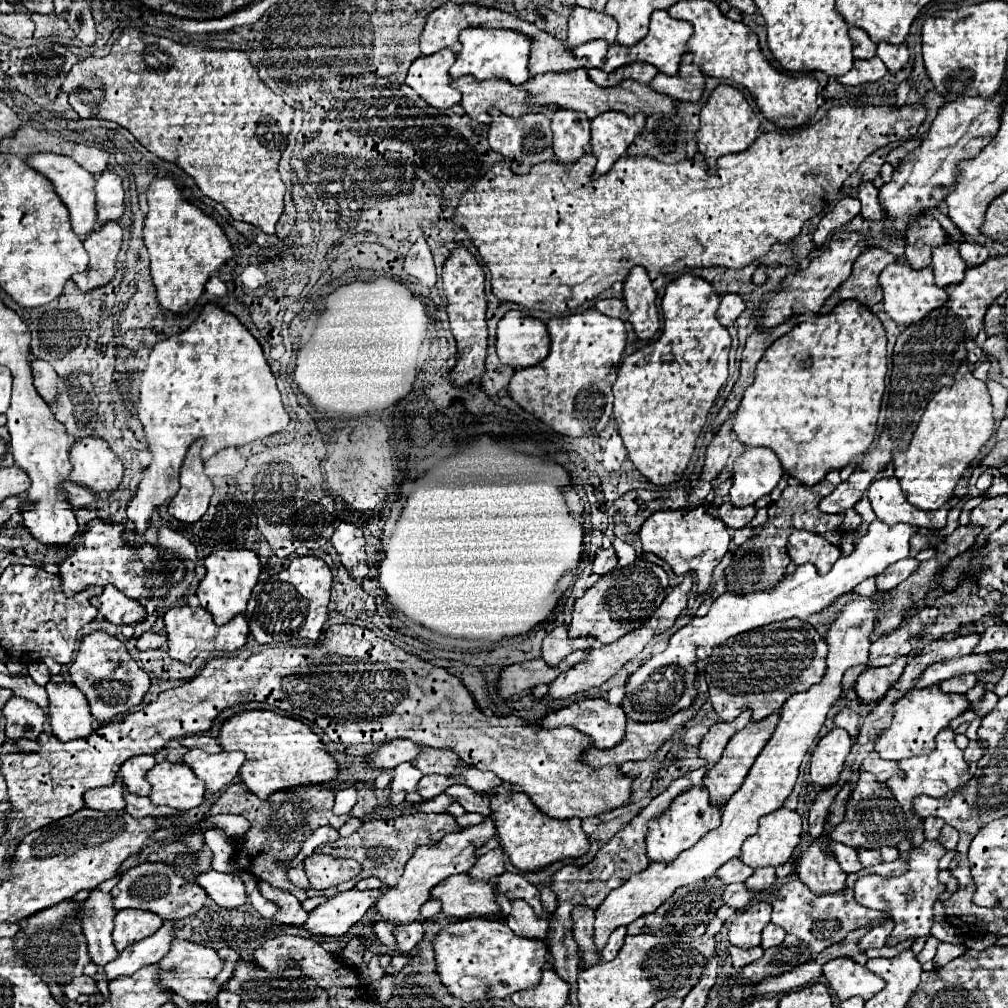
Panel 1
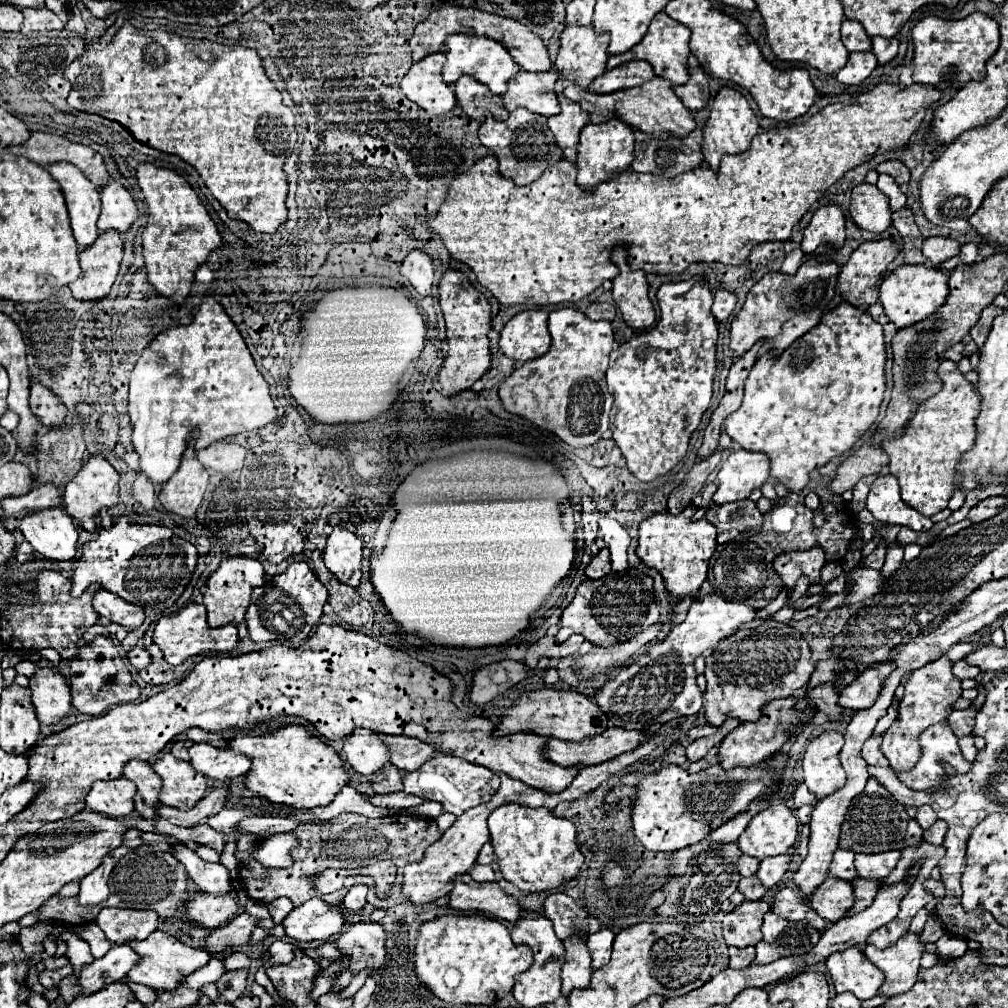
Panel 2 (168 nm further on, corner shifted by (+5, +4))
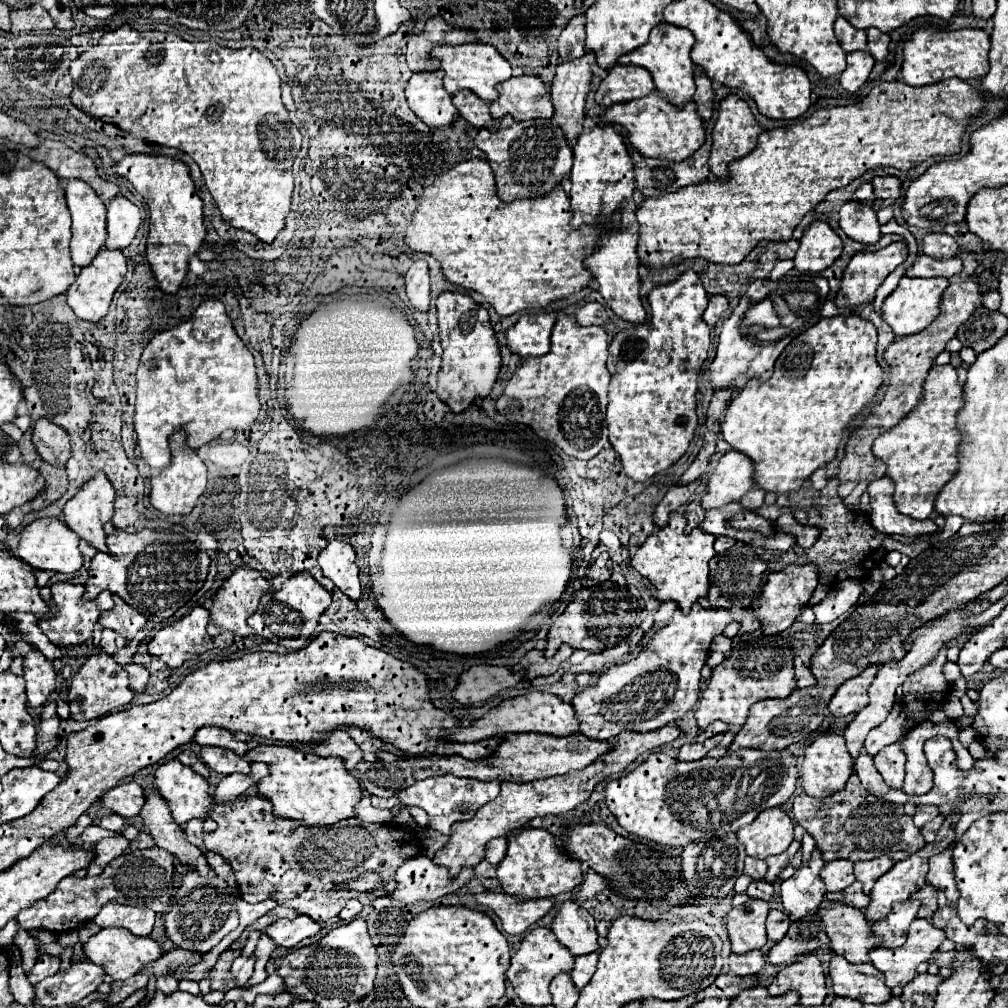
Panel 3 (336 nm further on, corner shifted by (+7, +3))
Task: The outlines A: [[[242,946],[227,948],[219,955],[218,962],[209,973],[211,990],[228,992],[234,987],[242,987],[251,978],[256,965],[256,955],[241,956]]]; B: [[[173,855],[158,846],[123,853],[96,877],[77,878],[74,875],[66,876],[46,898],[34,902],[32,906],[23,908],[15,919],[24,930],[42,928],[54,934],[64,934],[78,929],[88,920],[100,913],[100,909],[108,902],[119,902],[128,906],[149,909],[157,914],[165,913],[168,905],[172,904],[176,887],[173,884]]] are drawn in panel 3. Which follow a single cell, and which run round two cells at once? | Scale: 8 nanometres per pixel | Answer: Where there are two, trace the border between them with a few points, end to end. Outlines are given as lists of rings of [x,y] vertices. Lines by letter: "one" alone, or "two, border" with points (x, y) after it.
A: two, border (240, 954), (230, 967), (230, 972), (237, 986)
B: one

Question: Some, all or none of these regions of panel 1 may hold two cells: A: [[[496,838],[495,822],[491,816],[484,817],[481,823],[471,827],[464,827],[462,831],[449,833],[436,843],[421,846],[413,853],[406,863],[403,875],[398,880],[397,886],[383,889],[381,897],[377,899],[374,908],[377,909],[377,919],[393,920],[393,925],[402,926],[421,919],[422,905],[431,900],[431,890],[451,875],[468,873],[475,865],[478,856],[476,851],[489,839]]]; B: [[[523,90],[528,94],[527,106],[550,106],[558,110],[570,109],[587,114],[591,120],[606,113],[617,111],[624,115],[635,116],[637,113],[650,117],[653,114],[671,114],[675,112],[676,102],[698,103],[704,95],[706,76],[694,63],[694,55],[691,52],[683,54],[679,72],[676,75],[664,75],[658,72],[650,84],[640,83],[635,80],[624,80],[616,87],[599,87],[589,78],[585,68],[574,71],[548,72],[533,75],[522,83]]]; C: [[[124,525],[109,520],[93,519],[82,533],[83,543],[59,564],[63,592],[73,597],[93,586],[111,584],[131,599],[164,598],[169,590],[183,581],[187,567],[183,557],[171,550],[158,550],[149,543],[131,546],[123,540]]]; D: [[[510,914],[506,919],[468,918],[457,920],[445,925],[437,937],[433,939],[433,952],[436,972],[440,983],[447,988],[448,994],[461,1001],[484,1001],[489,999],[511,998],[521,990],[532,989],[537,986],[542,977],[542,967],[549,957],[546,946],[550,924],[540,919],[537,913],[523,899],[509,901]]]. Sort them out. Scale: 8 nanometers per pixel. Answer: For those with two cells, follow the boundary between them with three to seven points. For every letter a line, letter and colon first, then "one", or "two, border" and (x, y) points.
A: one
B: two, border (650, 84), (654, 90), (667, 94), (676, 101)
C: one
D: two, border (505, 919), (506, 924), (517, 935), (526, 938), (538, 938), (545, 943)

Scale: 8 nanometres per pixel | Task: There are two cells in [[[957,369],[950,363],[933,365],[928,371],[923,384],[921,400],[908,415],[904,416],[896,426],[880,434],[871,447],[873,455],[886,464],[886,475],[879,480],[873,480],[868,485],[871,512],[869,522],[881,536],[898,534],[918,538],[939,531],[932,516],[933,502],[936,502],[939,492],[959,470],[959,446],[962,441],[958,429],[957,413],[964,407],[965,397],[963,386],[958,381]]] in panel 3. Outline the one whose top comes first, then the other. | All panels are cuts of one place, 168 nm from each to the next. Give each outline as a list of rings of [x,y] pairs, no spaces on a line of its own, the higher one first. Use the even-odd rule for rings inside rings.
[[[950,363],[933,365],[928,371],[923,384],[921,400],[908,415],[904,416],[896,426],[880,434],[871,447],[873,455],[886,464],[886,475],[895,484],[893,500],[896,508],[915,520],[924,520],[934,516],[933,502],[936,502],[939,492],[959,470],[959,446],[962,441],[958,429],[957,413],[964,407],[965,397],[963,386],[958,381],[957,369]]]
[[[888,476],[873,480],[868,485],[871,512],[869,522],[881,536],[898,534],[918,538],[939,531],[932,517],[915,520],[901,514],[893,500],[895,484]]]

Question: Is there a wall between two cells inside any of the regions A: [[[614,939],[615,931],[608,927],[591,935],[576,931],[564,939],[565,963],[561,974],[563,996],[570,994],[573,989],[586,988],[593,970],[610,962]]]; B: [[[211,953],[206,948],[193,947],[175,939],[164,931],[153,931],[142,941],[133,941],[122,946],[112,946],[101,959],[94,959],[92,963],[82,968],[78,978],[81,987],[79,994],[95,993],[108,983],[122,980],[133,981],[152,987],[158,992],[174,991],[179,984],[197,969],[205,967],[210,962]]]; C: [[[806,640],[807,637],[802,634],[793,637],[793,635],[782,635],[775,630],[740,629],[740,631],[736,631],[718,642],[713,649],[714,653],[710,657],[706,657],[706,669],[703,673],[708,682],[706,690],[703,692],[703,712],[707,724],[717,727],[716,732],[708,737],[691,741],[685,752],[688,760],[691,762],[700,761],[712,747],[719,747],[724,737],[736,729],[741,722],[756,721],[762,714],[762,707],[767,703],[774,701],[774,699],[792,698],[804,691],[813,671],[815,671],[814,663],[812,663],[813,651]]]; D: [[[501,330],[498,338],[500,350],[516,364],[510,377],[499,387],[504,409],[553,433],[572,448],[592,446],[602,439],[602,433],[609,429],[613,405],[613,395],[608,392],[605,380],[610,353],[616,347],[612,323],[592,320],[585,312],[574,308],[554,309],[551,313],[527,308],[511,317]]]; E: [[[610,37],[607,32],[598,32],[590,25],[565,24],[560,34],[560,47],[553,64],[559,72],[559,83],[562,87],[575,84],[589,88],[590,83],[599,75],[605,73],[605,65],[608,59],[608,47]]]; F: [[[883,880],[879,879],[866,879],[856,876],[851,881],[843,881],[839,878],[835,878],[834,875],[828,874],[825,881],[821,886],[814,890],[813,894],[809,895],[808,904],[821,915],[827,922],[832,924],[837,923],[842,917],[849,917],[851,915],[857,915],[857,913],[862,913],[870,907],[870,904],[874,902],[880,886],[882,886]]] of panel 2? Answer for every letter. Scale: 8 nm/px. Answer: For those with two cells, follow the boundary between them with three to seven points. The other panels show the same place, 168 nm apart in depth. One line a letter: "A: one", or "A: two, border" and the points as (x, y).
A: two, border (587, 934), (586, 945), (591, 954), (592, 970)
B: two, border (129, 944), (141, 958), (127, 973), (126, 978)
C: two, border (741, 721), (736, 717), (728, 717), (717, 728)
D: two, border (549, 313), (546, 320), (547, 331), (550, 335), (549, 348), (540, 356), (516, 365)
E: one
F: two, border (851, 882), (852, 905), (844, 913), (845, 915)

